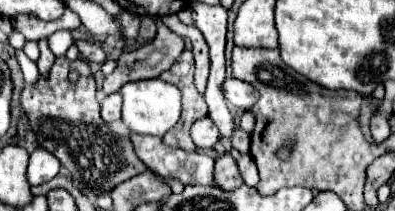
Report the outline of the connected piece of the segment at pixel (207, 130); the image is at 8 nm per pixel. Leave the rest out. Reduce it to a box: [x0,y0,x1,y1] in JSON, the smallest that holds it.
[191,116,219,148]

